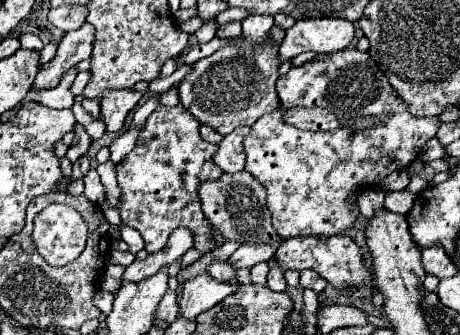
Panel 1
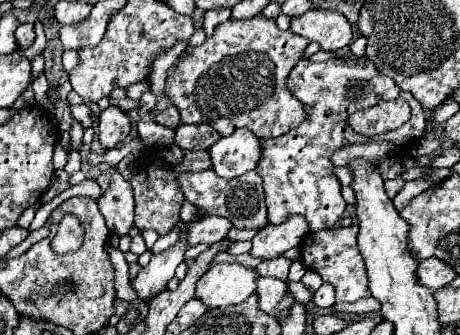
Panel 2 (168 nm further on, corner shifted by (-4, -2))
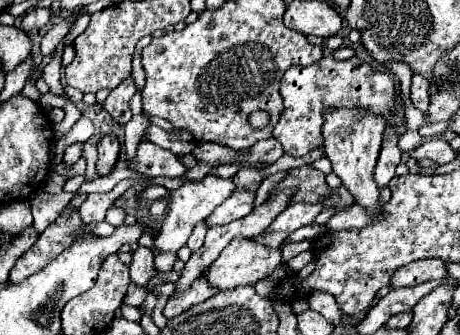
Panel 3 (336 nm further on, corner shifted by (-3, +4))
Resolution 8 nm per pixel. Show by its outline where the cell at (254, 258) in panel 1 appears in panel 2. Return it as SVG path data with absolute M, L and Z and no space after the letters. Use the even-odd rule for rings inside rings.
M299 217L287 219L281 225L267 225L253 237L253 247L249 253L261 259L275 259L291 247L297 247L303 235L307 235L307 223Z

